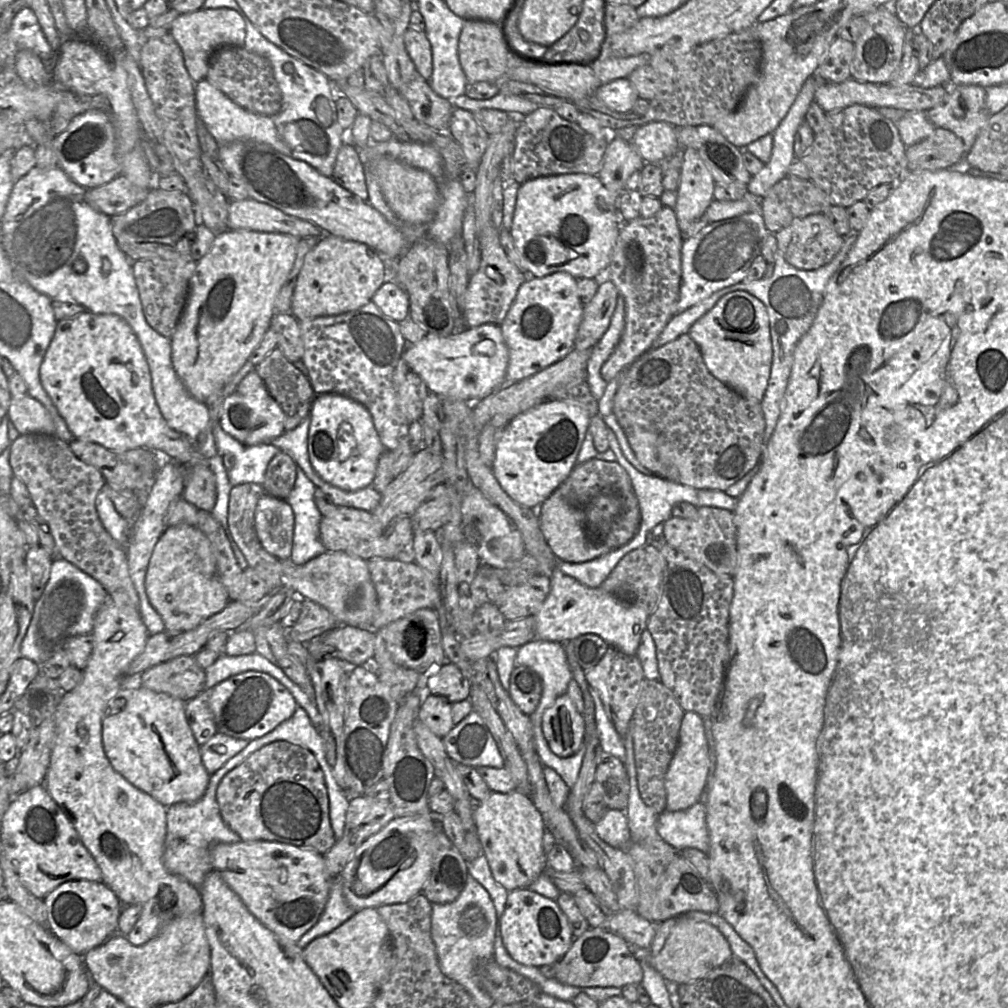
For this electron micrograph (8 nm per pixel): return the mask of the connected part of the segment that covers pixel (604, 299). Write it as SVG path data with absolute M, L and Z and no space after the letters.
M610 279L598 284L591 301L583 307L583 317L579 325L575 347L591 350L609 327L615 309L618 290Z

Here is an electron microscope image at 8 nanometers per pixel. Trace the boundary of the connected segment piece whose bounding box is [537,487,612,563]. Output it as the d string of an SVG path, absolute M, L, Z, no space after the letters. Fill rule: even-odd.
M558 487L537 509L541 530L556 558L567 562L582 563L601 557L612 549L593 543L587 536L582 516L561 493Z

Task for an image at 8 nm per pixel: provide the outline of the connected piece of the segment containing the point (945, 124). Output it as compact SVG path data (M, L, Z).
M949 84L947 91L944 103L925 113L935 127L949 129L962 139L965 159L990 117L986 106L986 88Z

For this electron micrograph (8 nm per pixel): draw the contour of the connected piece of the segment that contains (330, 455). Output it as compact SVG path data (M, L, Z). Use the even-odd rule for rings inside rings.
M339 394L316 395L308 432L308 454L315 472L326 482L345 491L372 486L377 463L386 451L372 416L361 403Z

